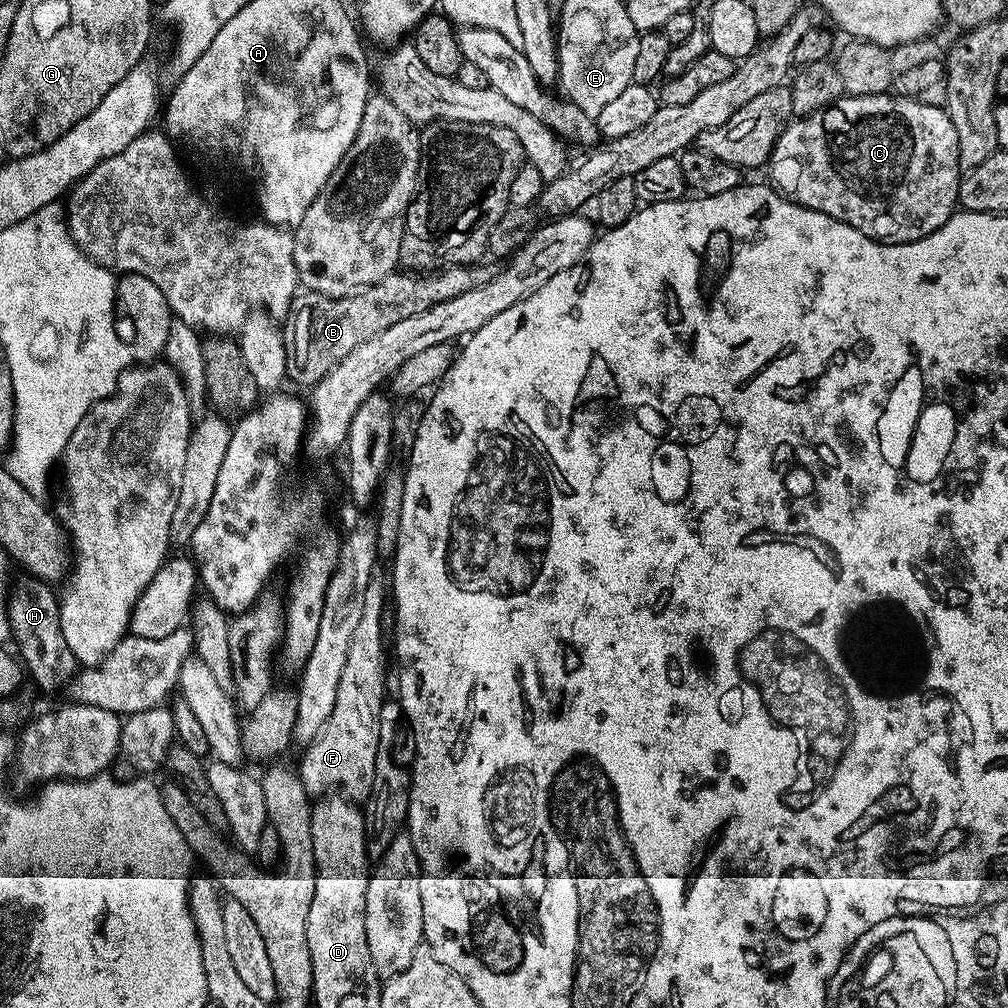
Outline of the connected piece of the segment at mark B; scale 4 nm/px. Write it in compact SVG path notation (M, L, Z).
M492 262L480 266L470 265L447 265L440 269L417 274L414 272L395 272L387 275L384 281L372 284L370 288L363 289L349 296L332 297L320 295L317 292L299 293L289 308L286 318L288 323L283 326L281 336L284 339L285 354L287 360L286 378L305 388L311 388L321 381L338 364L350 354L351 350L361 342L366 342L378 333L386 330L387 326L392 326L397 322L402 322L405 318L410 318L413 314L422 313L430 306L437 305L438 302L448 301L450 298L464 294L467 290L472 290L475 286L482 286L483 283L490 282L494 278L499 267Z

